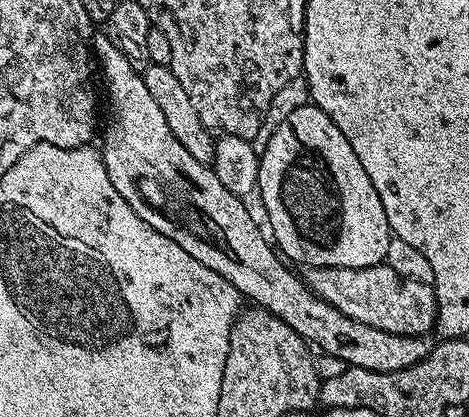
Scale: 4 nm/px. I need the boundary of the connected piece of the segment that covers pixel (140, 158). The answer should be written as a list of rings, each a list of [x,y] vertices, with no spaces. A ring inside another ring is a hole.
[[[104,35],[99,40],[99,49],[103,52],[103,61],[107,61],[107,77],[112,80],[111,92],[115,111],[108,142],[102,146],[101,153],[96,154],[94,165],[106,166],[108,190],[113,201],[115,196],[120,210],[133,211],[133,215],[138,215],[140,221],[149,223],[157,231],[161,231],[163,238],[166,233],[171,233],[168,241],[179,237],[179,241],[183,241],[181,245],[187,245],[187,249],[195,245],[195,253],[203,253],[201,263],[227,277],[245,292],[254,295],[256,301],[273,306],[277,315],[281,315],[285,321],[290,321],[295,329],[299,329],[301,335],[306,334],[306,339],[319,344],[320,347],[326,347],[330,353],[337,355],[337,359],[344,366],[356,365],[365,367],[369,371],[397,372],[422,360],[425,355],[411,351],[411,343],[422,343],[424,341],[422,336],[405,337],[403,343],[401,334],[391,334],[389,331],[378,330],[377,327],[366,326],[365,323],[347,318],[337,307],[323,301],[318,294],[312,292],[302,276],[299,278],[293,270],[287,269],[286,263],[279,261],[283,259],[266,236],[258,237],[257,234],[247,230],[251,225],[251,213],[243,206],[244,198],[220,187],[210,189],[213,181],[209,176],[208,166],[197,160],[192,150],[174,137],[161,108],[158,107],[153,96],[149,95],[149,91],[143,89],[145,83],[142,77],[135,80],[136,66],[131,66],[127,62],[126,55],[111,42],[110,36]],[[191,217],[195,217],[195,241],[191,241]]]

